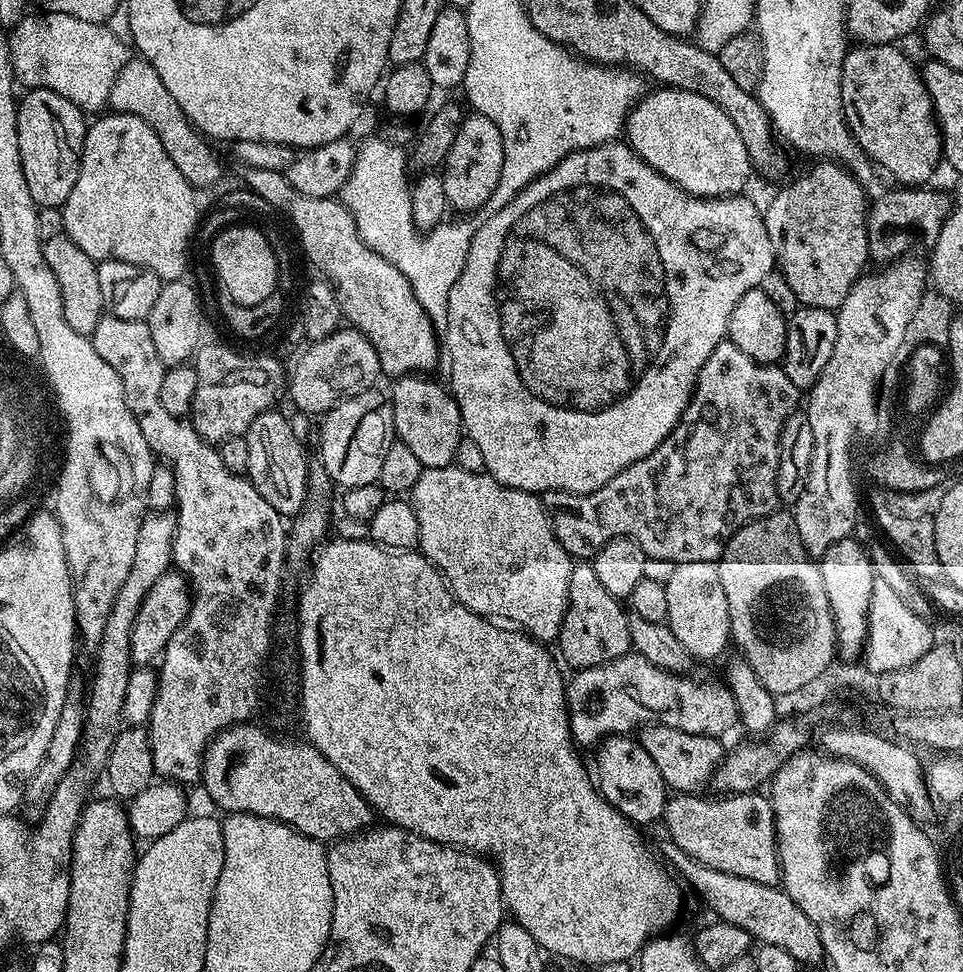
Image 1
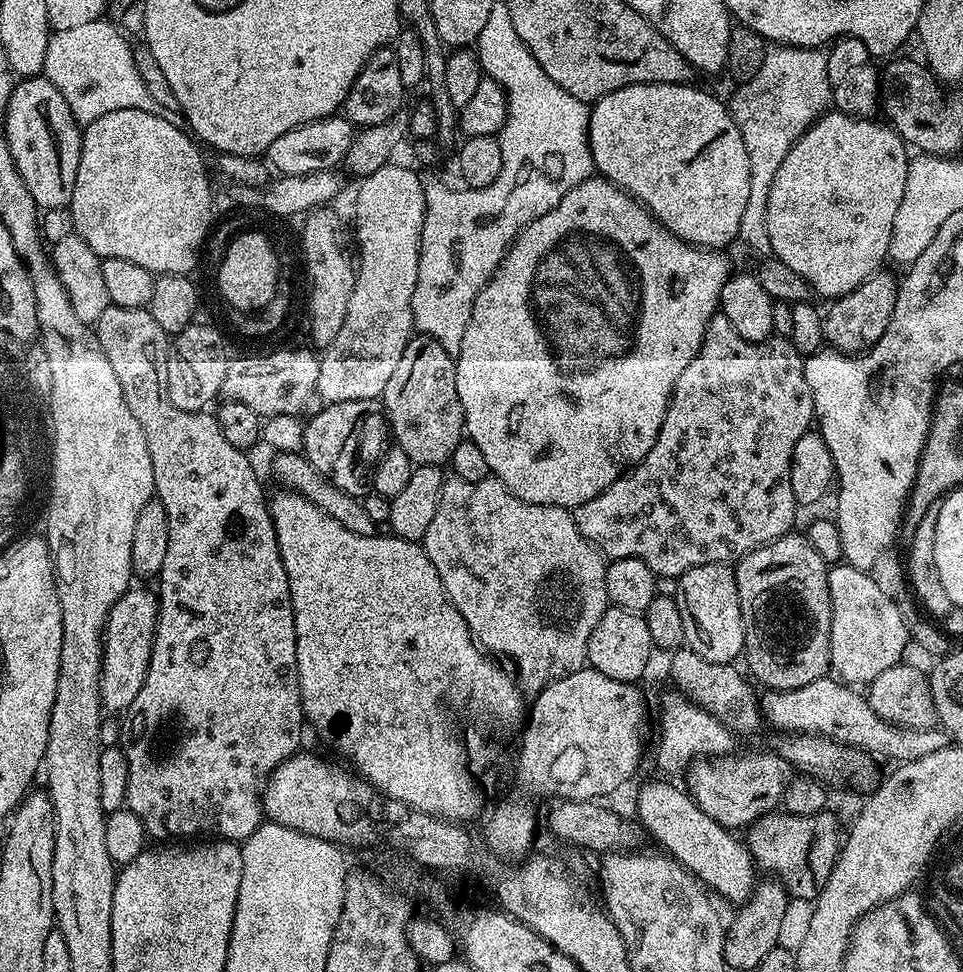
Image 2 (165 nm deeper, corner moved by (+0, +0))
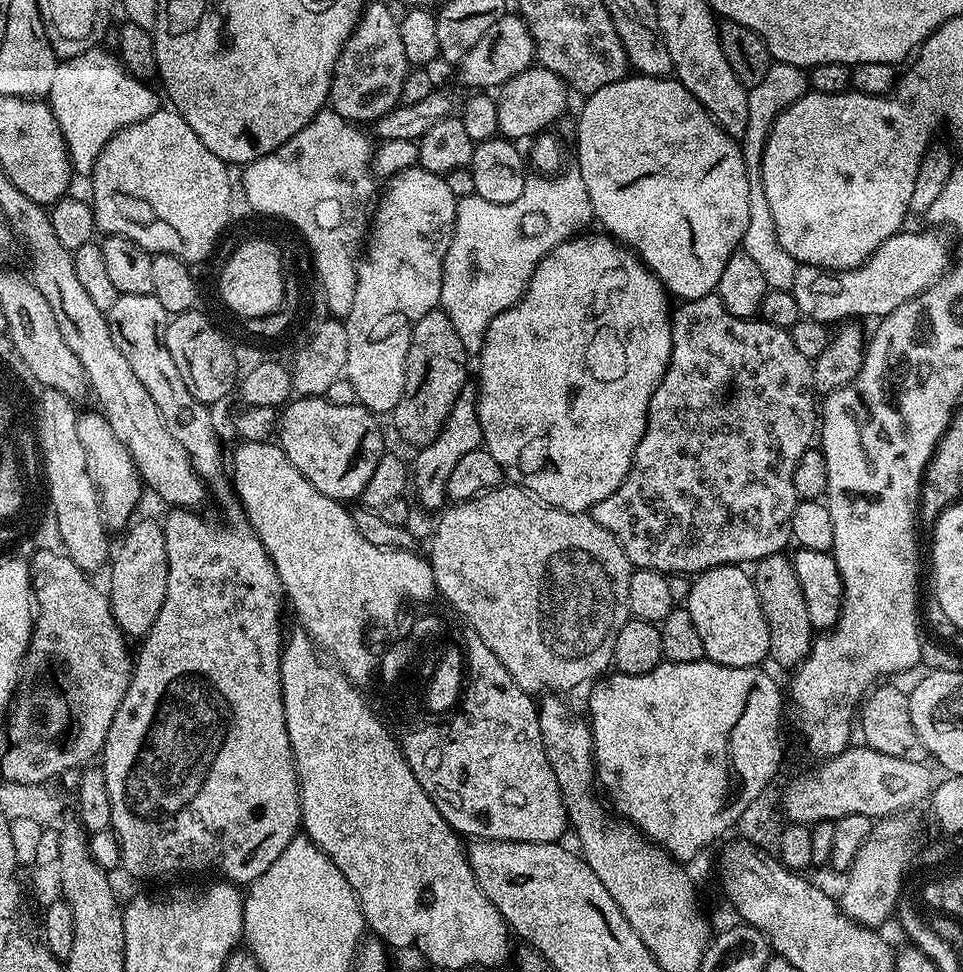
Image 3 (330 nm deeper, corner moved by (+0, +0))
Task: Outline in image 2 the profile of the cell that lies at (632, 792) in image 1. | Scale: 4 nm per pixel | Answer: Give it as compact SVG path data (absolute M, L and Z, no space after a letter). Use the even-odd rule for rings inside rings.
M652 780L636 796L636 812L644 828L661 844L667 855L691 872L705 889L717 892L733 906L739 906L752 895L758 883L758 869L748 845L731 828L724 828L714 818L702 814L683 787L675 788L662 780Z

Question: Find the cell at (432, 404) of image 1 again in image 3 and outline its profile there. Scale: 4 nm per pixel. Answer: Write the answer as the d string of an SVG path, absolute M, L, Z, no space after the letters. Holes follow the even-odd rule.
M443 310L428 312L414 326L406 362L406 382L402 390L402 398L395 410L390 413L391 419L396 419L396 428L406 443L423 446L438 438L458 394L466 387L467 380L464 379L468 376L468 360L470 353L462 346L462 338L458 338L458 330L454 330L450 318L446 318Z

